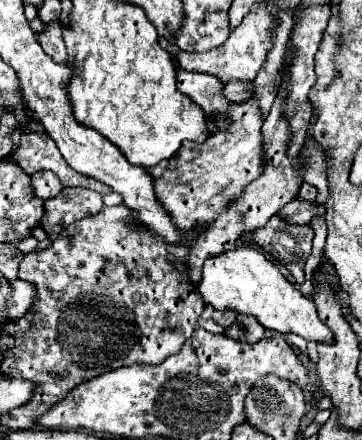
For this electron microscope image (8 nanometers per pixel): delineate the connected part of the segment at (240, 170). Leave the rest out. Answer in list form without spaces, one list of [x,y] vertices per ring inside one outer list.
[[[238,102],[230,108],[232,130],[210,132],[202,144],[186,142],[182,150],[170,158],[168,170],[156,180],[156,196],[164,202],[178,228],[194,228],[216,220],[240,192],[264,172],[264,116],[256,102]]]

